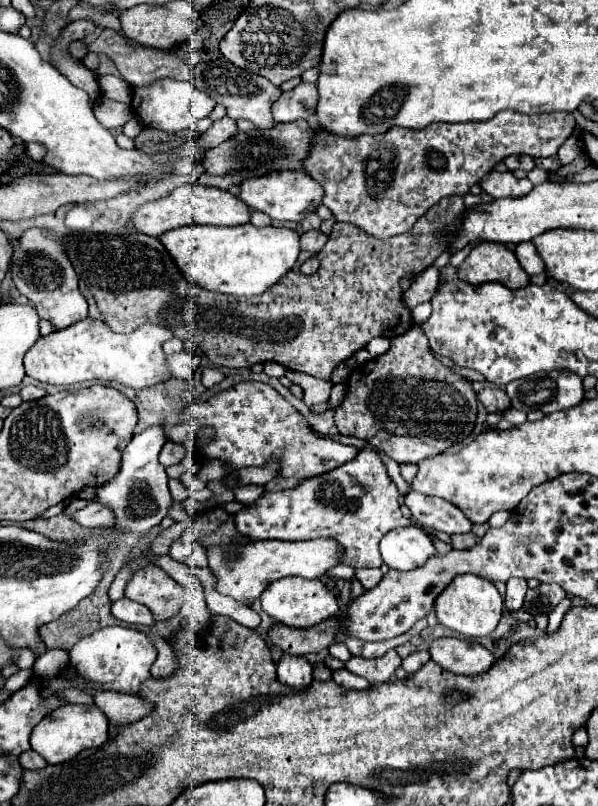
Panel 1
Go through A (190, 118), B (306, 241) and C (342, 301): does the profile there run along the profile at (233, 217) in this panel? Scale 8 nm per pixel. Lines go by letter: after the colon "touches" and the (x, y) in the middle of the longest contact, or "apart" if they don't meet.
A: apart
B: apart
C: touches (144, 233)

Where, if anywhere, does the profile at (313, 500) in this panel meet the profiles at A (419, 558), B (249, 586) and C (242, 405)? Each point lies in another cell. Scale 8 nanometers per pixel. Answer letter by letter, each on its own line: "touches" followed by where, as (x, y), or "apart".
A: touches (384, 535)
B: touches (305, 539)
C: touches (330, 469)

